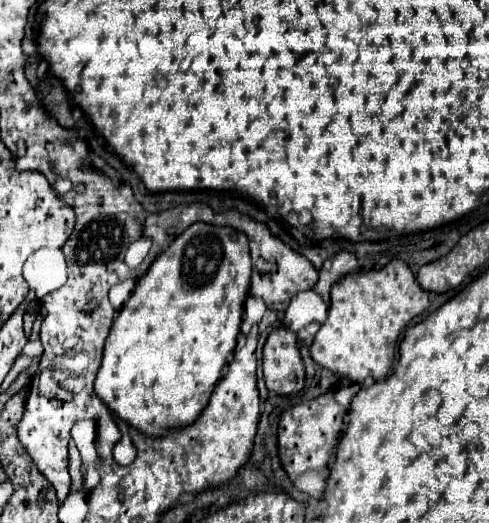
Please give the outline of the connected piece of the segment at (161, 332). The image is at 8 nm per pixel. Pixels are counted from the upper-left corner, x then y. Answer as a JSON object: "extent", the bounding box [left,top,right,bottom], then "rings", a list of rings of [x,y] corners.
{"extent":[94,223,252,437],"rings":[[[194,223],[182,235],[178,235],[174,239],[174,243],[152,263],[148,273],[138,279],[132,297],[124,303],[124,307],[120,309],[120,313],[110,329],[110,335],[108,335],[106,347],[104,347],[104,359],[102,359],[98,377],[94,381],[94,391],[96,391],[96,395],[100,395],[104,405],[118,419],[124,419],[128,425],[132,425],[134,429],[138,429],[140,433],[144,433],[148,437],[160,437],[160,435],[168,433],[168,429],[180,429],[180,427],[192,425],[200,417],[204,407],[208,405],[208,399],[222,375],[222,367],[226,365],[228,355],[236,347],[236,339],[238,339],[240,323],[242,323],[242,313],[244,313],[244,301],[250,291],[248,289],[250,275],[252,275],[252,263],[250,263],[250,251],[248,251],[248,237],[244,233],[234,231],[232,227],[214,227],[214,225],[206,225],[206,223]]]}

